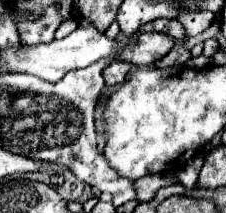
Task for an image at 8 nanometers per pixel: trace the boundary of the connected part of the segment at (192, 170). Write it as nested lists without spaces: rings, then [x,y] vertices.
[[[198,153],[198,157],[190,159],[180,171],[178,171],[178,181],[184,183],[186,187],[196,187],[198,183],[198,173],[204,165],[204,153]]]

